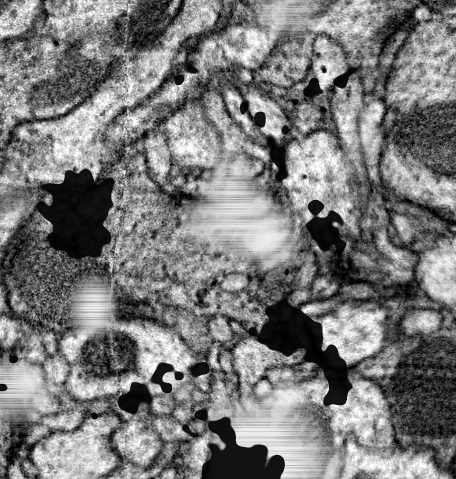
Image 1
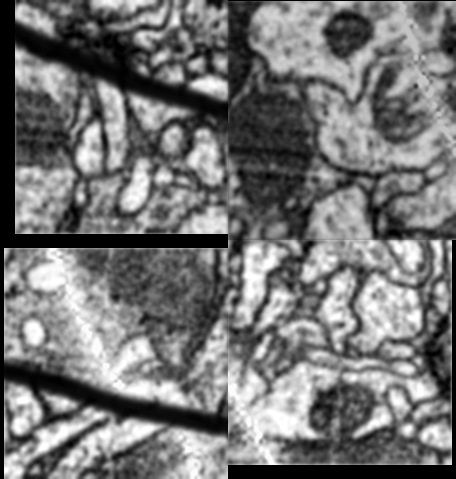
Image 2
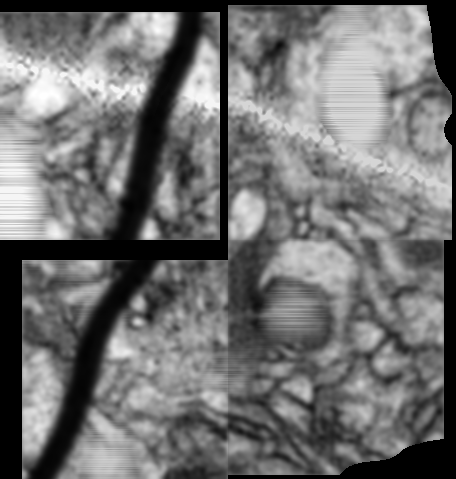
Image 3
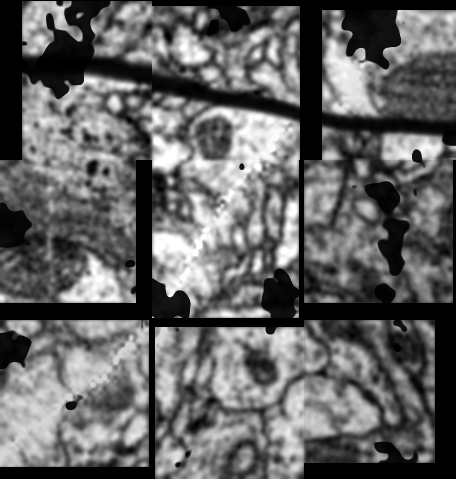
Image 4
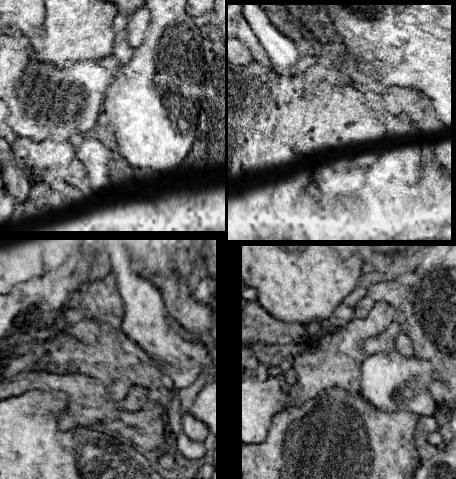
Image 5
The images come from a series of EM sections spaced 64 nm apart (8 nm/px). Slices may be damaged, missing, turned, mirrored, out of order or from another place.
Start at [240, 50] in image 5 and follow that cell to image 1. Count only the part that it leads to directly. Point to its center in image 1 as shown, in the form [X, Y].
[57, 369]

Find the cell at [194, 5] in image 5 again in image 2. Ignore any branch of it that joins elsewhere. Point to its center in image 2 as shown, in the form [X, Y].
[437, 433]

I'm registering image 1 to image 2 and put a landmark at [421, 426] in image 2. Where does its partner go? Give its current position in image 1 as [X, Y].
[28, 341]

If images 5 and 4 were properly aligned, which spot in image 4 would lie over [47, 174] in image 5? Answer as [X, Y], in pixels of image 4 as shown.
[182, 386]

